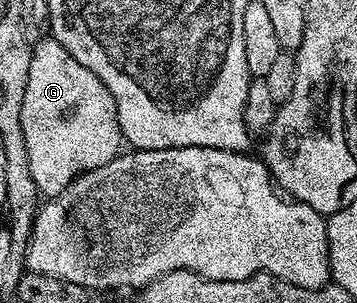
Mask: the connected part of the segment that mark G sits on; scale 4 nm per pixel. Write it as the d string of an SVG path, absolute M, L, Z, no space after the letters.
M52 36L33 46L31 72L27 72L27 88L23 92L21 123L23 140L27 144L27 162L31 164L31 180L35 180L38 195L46 199L62 194L82 174L99 169L123 150L117 105L111 92L107 92L107 84L103 84L91 68L83 68L83 64L79 64L79 60Z

